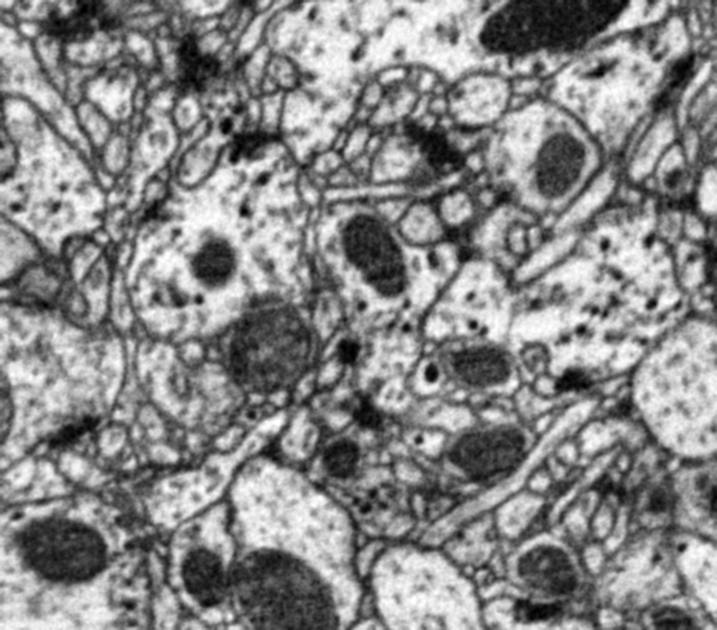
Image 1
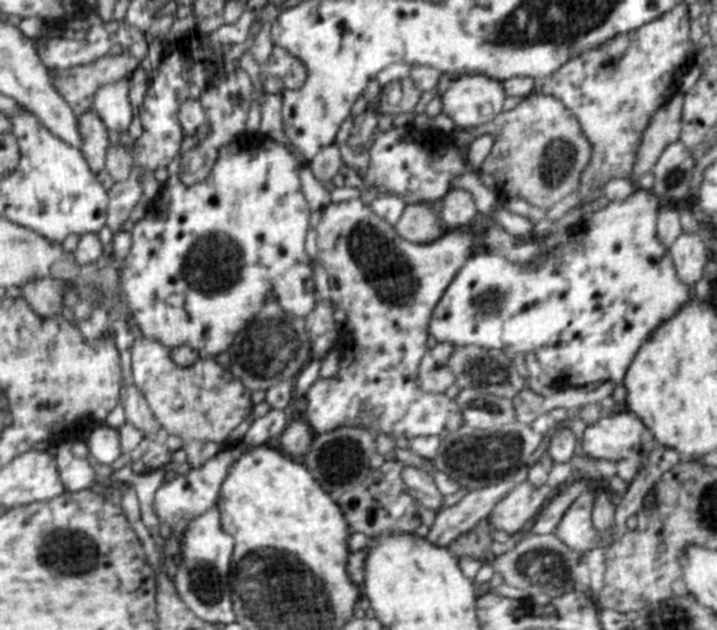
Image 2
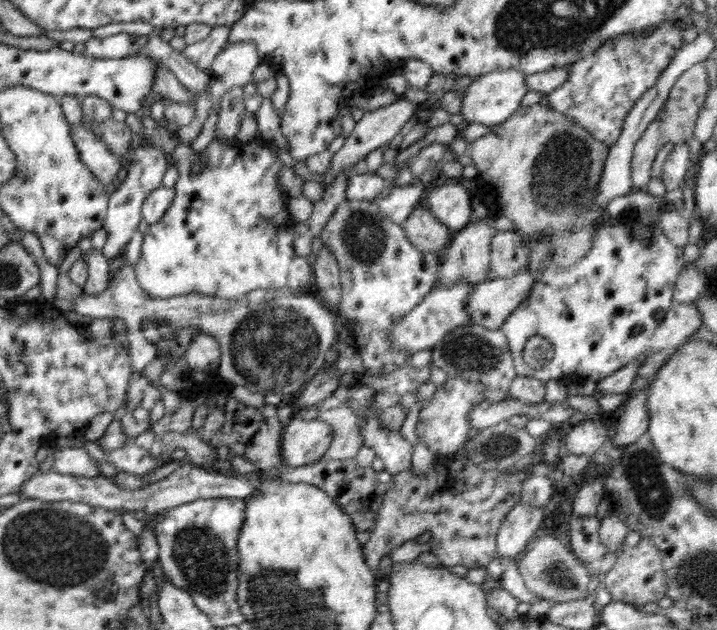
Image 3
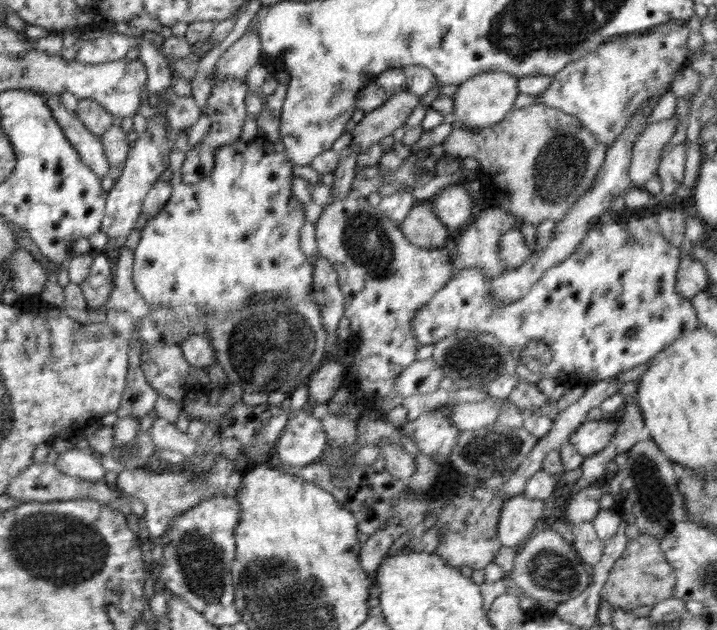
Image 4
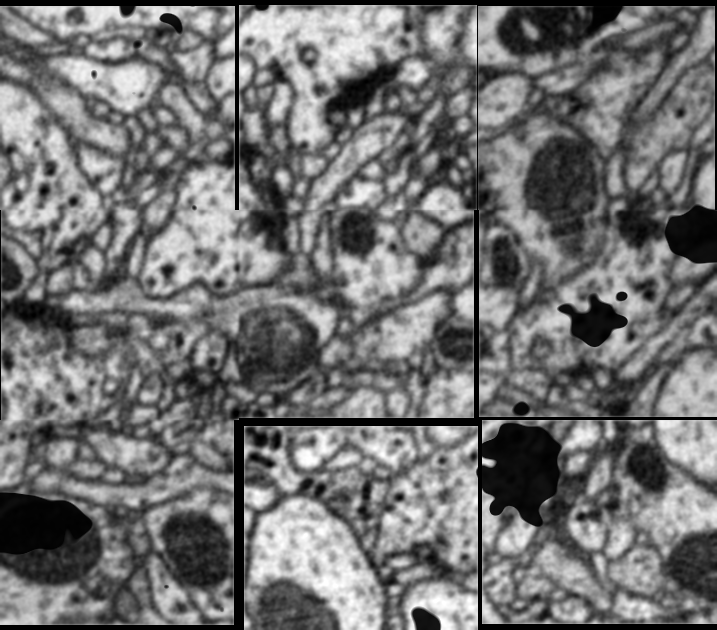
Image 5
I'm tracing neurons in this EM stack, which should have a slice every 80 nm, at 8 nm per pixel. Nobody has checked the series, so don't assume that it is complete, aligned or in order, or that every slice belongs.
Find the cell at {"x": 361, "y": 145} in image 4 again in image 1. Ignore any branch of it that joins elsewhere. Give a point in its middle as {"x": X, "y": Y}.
{"x": 400, "y": 99}

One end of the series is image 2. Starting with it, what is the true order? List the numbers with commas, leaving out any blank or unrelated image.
2, 1, 4, 3, 5

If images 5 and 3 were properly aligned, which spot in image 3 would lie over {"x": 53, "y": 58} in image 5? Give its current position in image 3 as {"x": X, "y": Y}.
{"x": 58, "y": 53}

